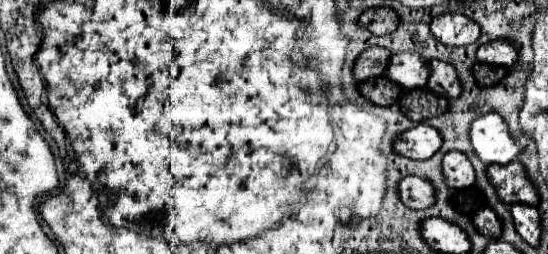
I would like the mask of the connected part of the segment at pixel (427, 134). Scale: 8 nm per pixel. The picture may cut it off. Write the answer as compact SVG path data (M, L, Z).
M418 125L394 141L396 153L410 159L430 159L442 147L442 137L438 129L430 125Z

